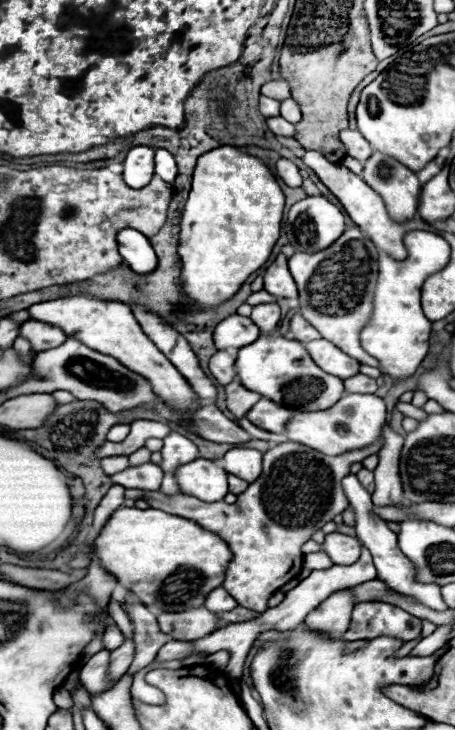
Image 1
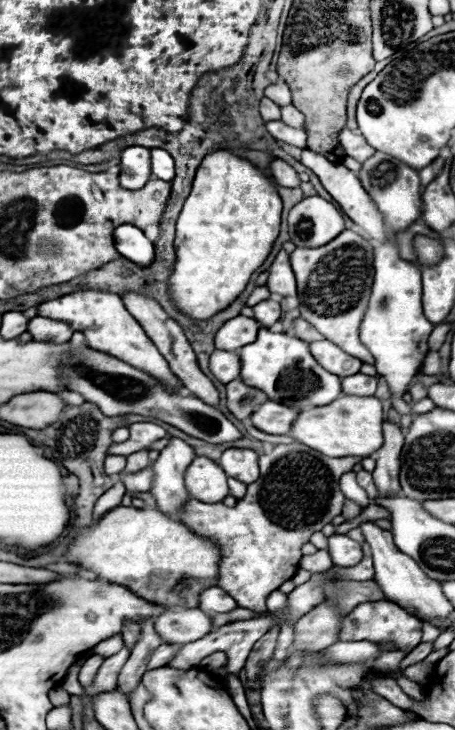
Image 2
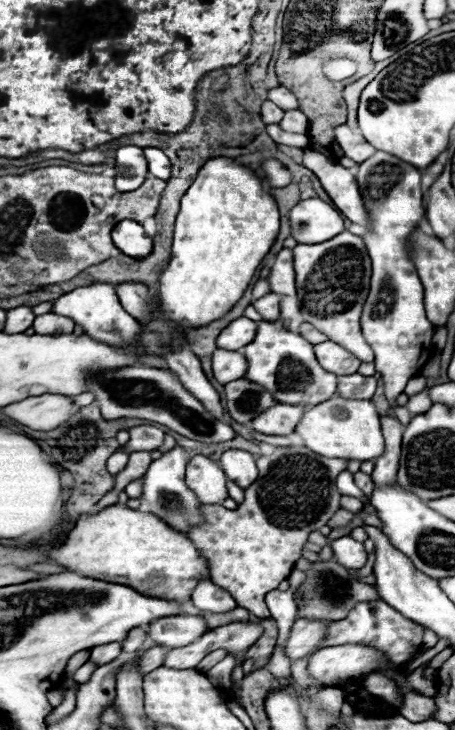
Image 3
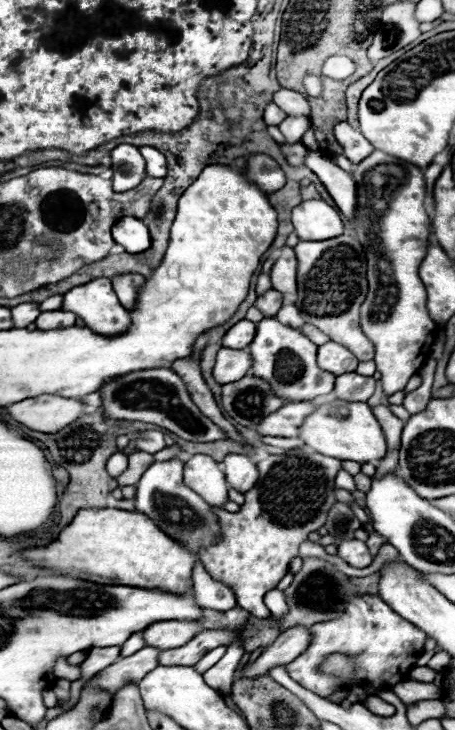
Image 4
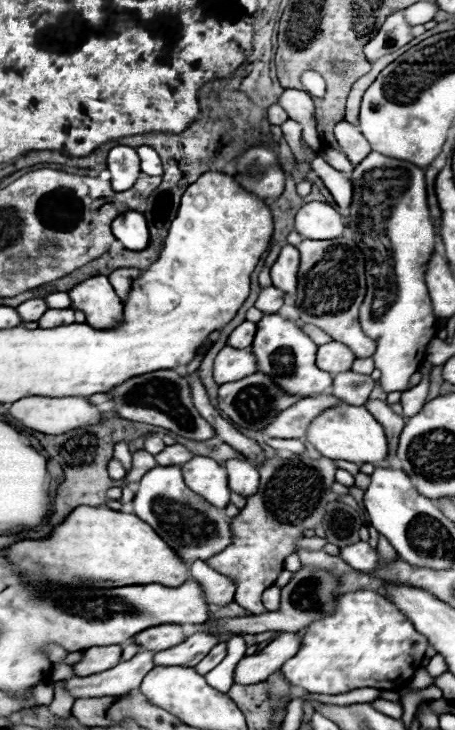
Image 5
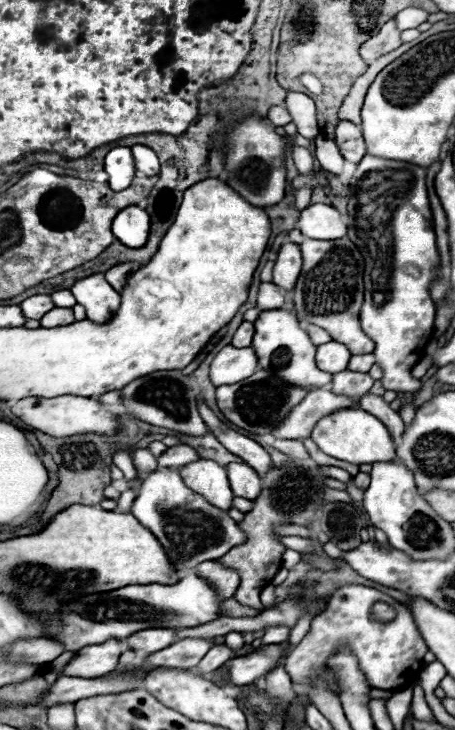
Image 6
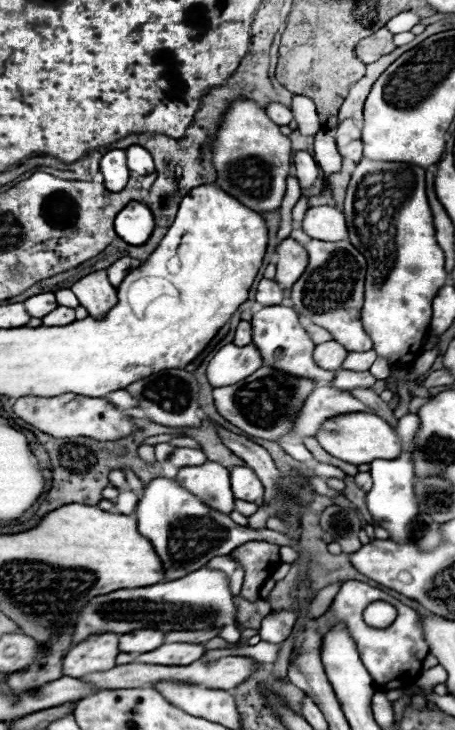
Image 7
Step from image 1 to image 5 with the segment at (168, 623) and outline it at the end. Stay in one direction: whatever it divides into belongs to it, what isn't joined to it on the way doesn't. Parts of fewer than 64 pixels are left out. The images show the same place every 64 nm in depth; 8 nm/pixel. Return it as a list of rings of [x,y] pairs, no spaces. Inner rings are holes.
[[[160,624],[154,628],[146,628],[138,636],[134,636],[134,640],[142,646],[142,650],[152,650],[152,652],[178,646],[186,638],[188,634],[182,624]]]

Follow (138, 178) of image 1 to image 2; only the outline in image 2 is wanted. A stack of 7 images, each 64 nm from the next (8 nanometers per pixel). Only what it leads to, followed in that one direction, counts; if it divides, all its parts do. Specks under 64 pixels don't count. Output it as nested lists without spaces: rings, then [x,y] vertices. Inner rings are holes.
[[[130,146],[122,152],[120,160],[120,186],[126,190],[138,190],[150,180],[150,148]]]

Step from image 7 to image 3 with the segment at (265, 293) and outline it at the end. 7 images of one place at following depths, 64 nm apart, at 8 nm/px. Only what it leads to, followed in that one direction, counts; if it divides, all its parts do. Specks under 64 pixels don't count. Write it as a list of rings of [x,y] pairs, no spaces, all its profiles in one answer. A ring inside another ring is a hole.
[[[274,292],[262,296],[262,298],[256,300],[252,306],[254,306],[256,312],[262,316],[262,320],[276,322],[278,316],[280,316],[280,296],[274,294]]]

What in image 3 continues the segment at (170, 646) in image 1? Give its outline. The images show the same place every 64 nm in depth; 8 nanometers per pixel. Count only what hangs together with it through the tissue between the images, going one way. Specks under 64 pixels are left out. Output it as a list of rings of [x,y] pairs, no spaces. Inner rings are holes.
[[[154,646],[154,648],[146,650],[146,652],[142,652],[142,656],[140,656],[140,672],[146,674],[150,670],[160,668],[162,660],[166,658],[166,652],[168,652],[168,648],[162,648],[162,646]]]

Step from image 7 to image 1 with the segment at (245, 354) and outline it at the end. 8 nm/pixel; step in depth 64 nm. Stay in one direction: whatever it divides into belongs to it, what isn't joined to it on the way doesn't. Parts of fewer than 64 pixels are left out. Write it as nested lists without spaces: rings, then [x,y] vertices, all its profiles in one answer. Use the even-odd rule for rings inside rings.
[[[218,350],[210,358],[210,372],[220,384],[230,384],[236,378],[236,368],[234,368],[234,356],[226,350]]]

